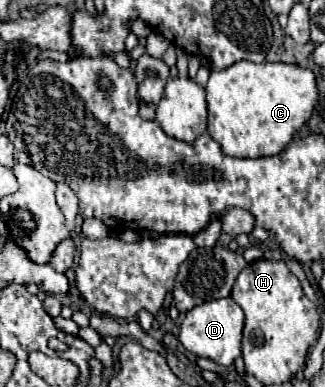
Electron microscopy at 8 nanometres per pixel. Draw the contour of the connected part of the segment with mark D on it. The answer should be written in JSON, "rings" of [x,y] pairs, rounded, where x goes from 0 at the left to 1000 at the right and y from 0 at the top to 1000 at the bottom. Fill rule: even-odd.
{"rings":[[[692,767],[637,778],[588,798],[557,835],[551,881],[594,917],[637,922],[674,943],[705,948],[742,917],[742,860],[748,860],[748,804],[711,767]]]}

